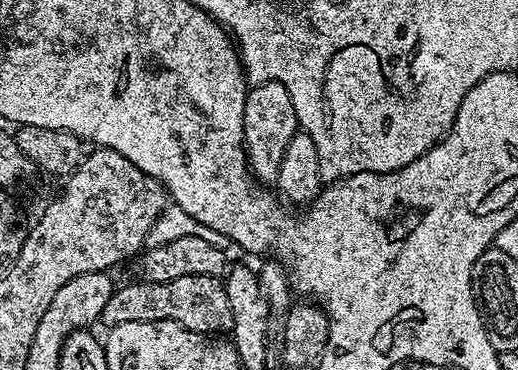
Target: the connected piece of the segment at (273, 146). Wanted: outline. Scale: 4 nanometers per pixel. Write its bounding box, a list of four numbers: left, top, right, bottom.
[242,81,299,185]

